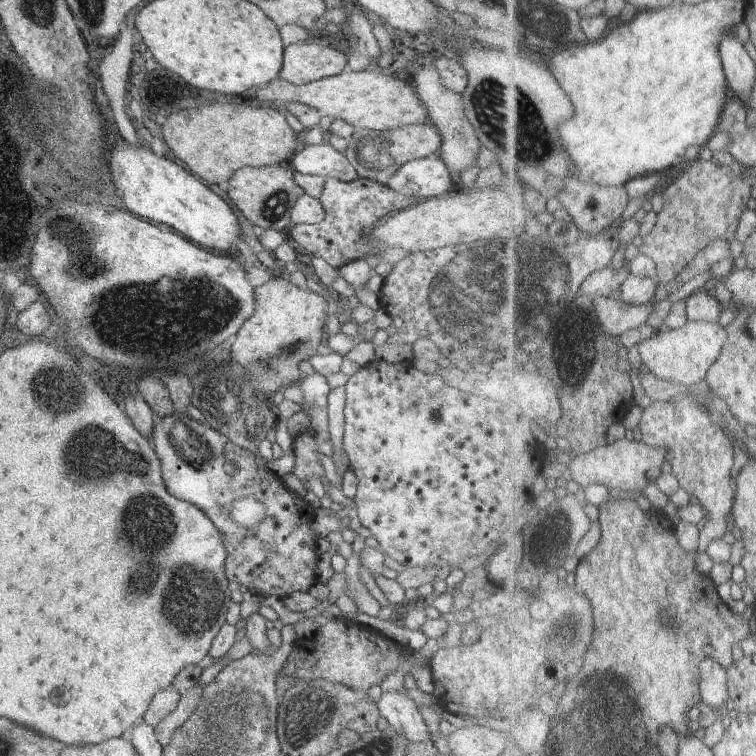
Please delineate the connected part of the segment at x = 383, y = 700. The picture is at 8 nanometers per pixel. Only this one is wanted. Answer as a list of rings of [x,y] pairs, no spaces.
[[[388,691],[377,702],[381,716],[408,740],[430,740],[430,731],[414,700],[406,691]]]

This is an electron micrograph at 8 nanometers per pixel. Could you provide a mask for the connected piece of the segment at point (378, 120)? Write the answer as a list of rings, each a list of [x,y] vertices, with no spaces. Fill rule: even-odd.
[[[346,69],[342,74],[315,80],[303,85],[291,84],[280,80],[284,86],[280,90],[280,100],[286,104],[300,102],[316,108],[321,116],[342,118],[355,129],[398,131],[407,126],[431,124],[426,108],[415,93],[414,87],[404,77],[387,75],[378,69],[360,71]]]

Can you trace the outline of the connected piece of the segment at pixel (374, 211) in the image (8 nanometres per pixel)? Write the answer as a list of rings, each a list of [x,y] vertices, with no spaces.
[[[360,177],[348,182],[327,179],[319,201],[324,207],[325,218],[328,218],[328,222],[332,222],[332,218],[336,218],[336,222],[352,222],[356,230],[369,230],[396,211],[410,206],[410,198],[406,198],[406,195],[396,192],[387,184],[383,185],[379,182],[372,182],[372,179]]]

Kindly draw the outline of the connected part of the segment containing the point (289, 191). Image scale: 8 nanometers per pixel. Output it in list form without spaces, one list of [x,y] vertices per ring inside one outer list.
[[[285,163],[266,167],[243,166],[228,182],[228,196],[244,218],[252,224],[268,230],[278,230],[289,234],[292,228],[292,210],[296,201],[305,192],[294,180],[295,171]]]

